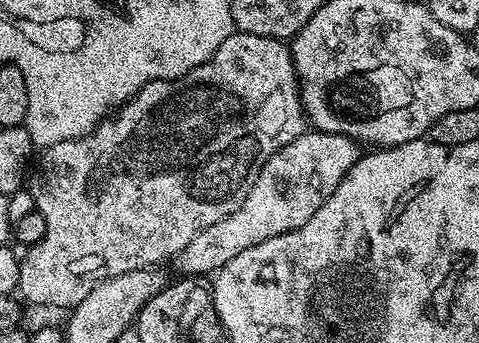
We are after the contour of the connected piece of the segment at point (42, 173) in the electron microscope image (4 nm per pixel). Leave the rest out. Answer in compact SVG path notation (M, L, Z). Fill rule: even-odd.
M233 32L229 38L222 40L222 48L218 48L210 60L198 64L198 68L184 73L181 78L154 78L130 101L103 118L85 138L53 142L45 149L48 151L40 158L40 167L36 170L36 179L30 182L30 189L36 201L36 209L42 212L42 216L46 216L46 236L42 236L38 244L29 246L26 258L20 262L19 297L25 303L28 301L36 306L53 306L56 310L68 312L73 306L82 304L82 300L90 296L93 286L98 282L122 276L122 272L159 267L164 264L160 262L167 258L168 261L175 259L186 248L186 244L198 236L198 232L210 228L210 224L218 224L218 220L230 216L230 212L238 209L242 200L246 200L246 192L254 188L254 180L258 180L262 164L266 164L272 153L290 144L290 140L305 133L305 130L304 105L300 103L300 81L296 78L292 51L289 43L279 38Z

